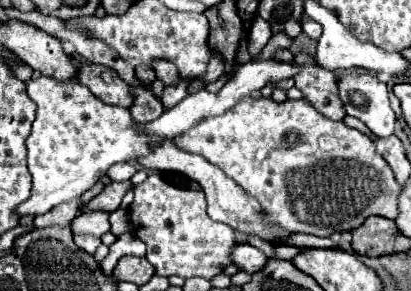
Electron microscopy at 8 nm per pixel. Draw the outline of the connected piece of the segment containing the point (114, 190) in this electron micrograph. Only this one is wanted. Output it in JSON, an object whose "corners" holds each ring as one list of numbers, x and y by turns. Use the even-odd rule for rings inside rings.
{"corners":[[112,182,110,186,106,186,106,190,102,194,98,194,96,198,82,204,82,212,90,212,90,210,114,212,116,208,120,208,120,202,130,186,132,186,130,182]]}

